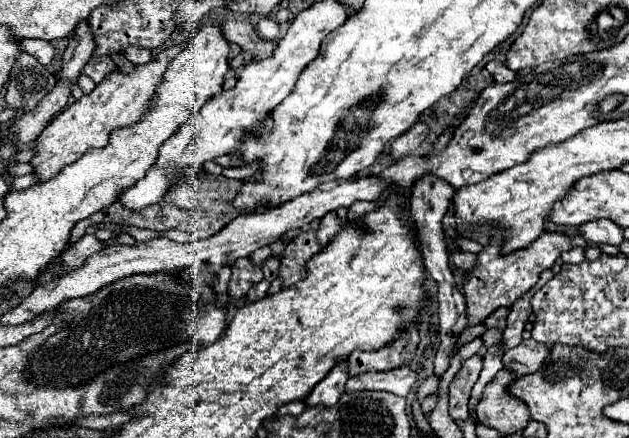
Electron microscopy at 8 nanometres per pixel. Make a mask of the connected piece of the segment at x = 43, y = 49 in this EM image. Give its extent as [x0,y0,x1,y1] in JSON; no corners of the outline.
[17,40,55,66]

